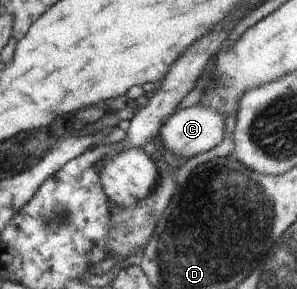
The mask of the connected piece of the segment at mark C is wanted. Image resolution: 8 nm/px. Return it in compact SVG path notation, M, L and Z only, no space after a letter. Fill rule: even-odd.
M196 104L186 109L178 109L175 115L171 115L159 131L163 146L171 154L185 160L201 155L216 147L225 135L225 117L222 113L215 111L213 107Z

